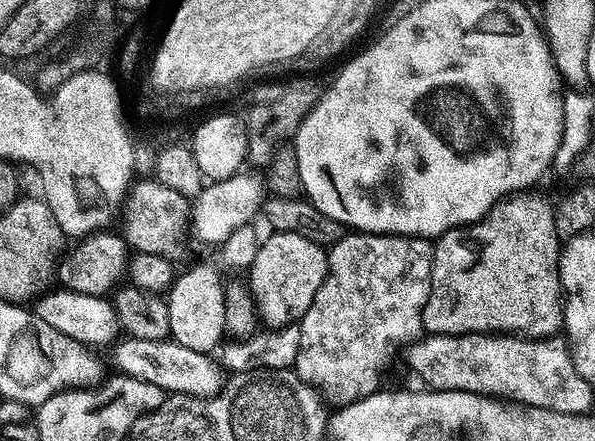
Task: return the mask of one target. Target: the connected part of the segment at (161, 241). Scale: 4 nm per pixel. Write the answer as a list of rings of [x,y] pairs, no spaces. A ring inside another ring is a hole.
[[[137,179],[125,194],[119,222],[121,221],[120,228],[123,230],[126,246],[130,250],[172,258],[173,252],[177,249],[177,240],[187,233],[187,222],[190,217],[190,206],[186,197],[179,191],[163,187],[163,183],[156,179]]]

